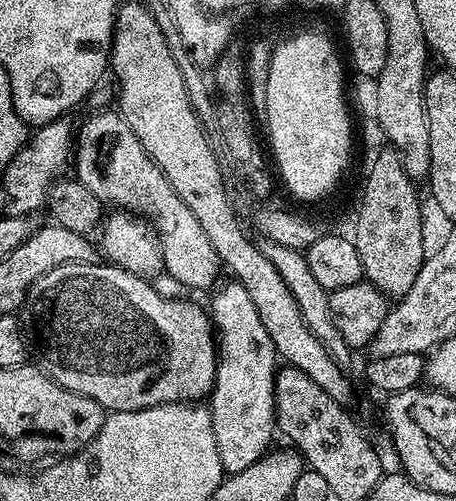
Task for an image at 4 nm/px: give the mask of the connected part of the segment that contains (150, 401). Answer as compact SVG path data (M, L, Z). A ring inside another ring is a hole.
M94 262L91 264L64 264L47 274L43 274L25 296L25 303L20 309L19 316L25 329L25 342L29 346L32 359L36 361L42 372L46 372L53 381L75 394L83 394L83 398L91 398L99 402L106 413L134 412L147 410L160 404L180 404L182 402L201 402L212 393L213 383L217 377L217 361L219 359L219 340L210 313L205 312L197 304L189 300L172 300L161 292L152 288L150 281L144 276L136 276L118 268L116 264L108 262Z

